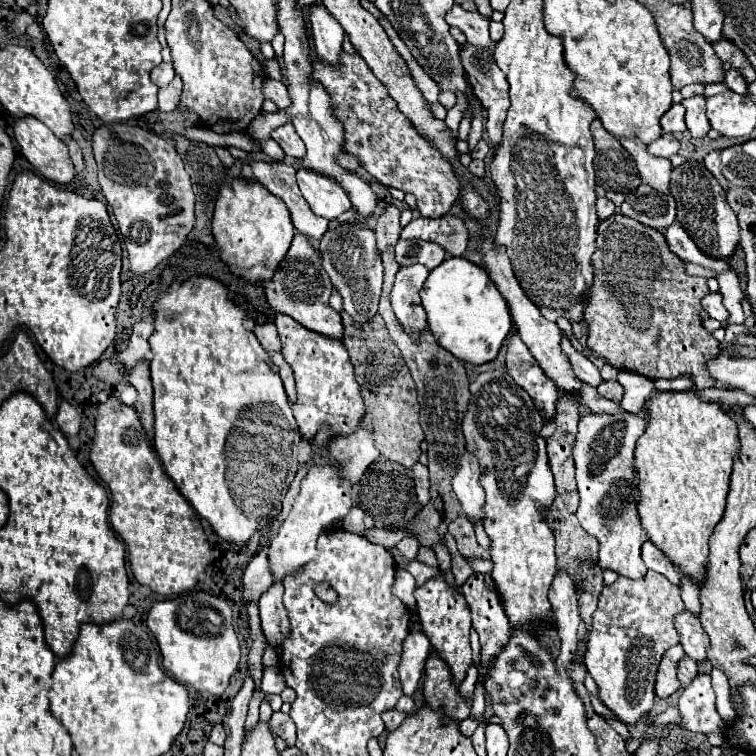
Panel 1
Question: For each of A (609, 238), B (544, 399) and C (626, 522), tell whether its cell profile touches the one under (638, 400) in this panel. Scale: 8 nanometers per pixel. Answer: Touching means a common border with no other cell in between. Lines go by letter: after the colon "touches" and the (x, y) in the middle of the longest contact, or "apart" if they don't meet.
A: touches (638, 373)
B: apart
C: touches (632, 412)

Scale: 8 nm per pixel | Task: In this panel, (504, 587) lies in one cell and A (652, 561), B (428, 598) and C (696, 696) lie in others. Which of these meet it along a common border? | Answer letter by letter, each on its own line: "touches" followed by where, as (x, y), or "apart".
A: apart
B: apart
C: apart

